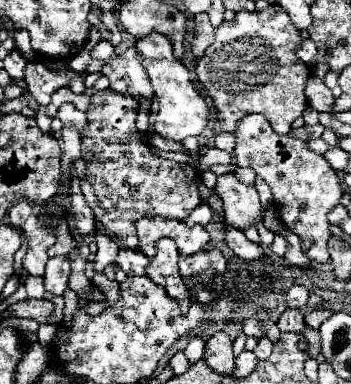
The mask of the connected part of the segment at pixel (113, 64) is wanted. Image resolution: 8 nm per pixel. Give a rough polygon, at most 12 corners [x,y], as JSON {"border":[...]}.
{"border":[[135,48],[107,60],[111,90],[139,104],[137,130],[151,148],[153,88]]}

